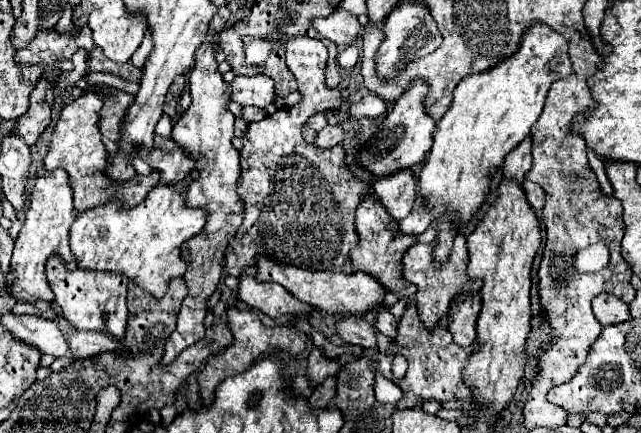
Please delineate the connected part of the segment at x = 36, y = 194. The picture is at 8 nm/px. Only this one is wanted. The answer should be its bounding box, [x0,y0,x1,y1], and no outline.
[8,167,78,305]

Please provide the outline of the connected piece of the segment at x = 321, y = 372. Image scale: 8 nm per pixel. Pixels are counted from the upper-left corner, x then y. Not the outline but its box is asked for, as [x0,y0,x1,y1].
[306,349,340,385]

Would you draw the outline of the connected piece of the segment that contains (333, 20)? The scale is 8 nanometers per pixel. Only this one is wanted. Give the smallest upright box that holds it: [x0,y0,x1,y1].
[314,7,360,47]

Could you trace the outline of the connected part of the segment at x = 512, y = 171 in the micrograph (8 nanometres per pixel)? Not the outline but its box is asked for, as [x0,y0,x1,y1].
[502,137,532,183]

